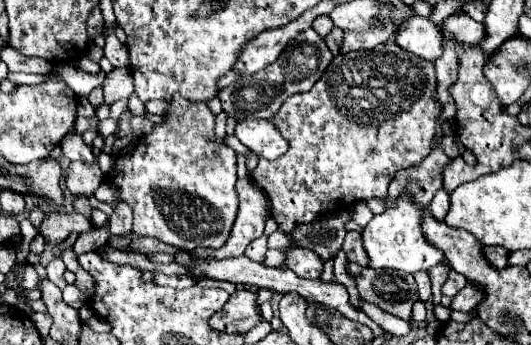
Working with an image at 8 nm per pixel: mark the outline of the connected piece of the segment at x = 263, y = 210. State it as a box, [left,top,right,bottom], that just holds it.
[193,180,269,258]

